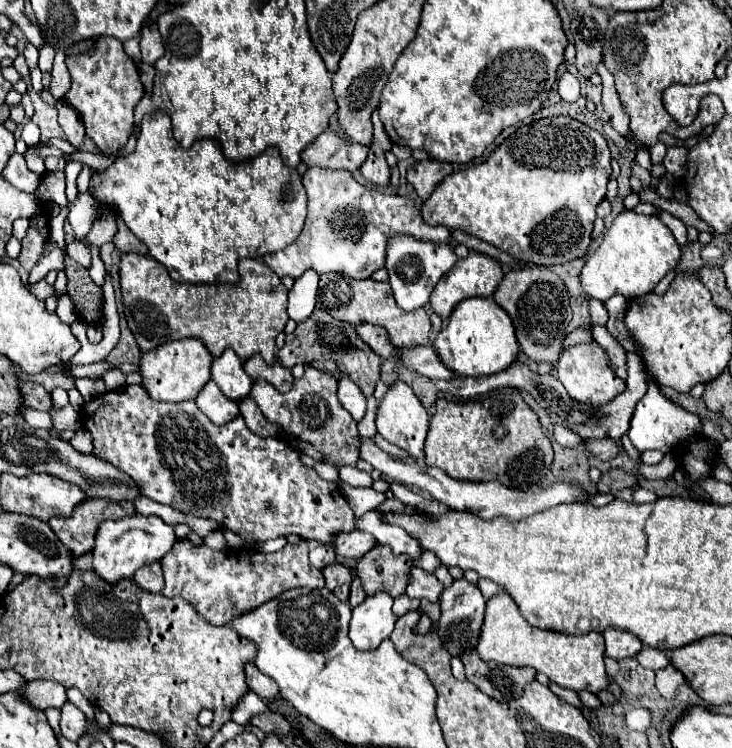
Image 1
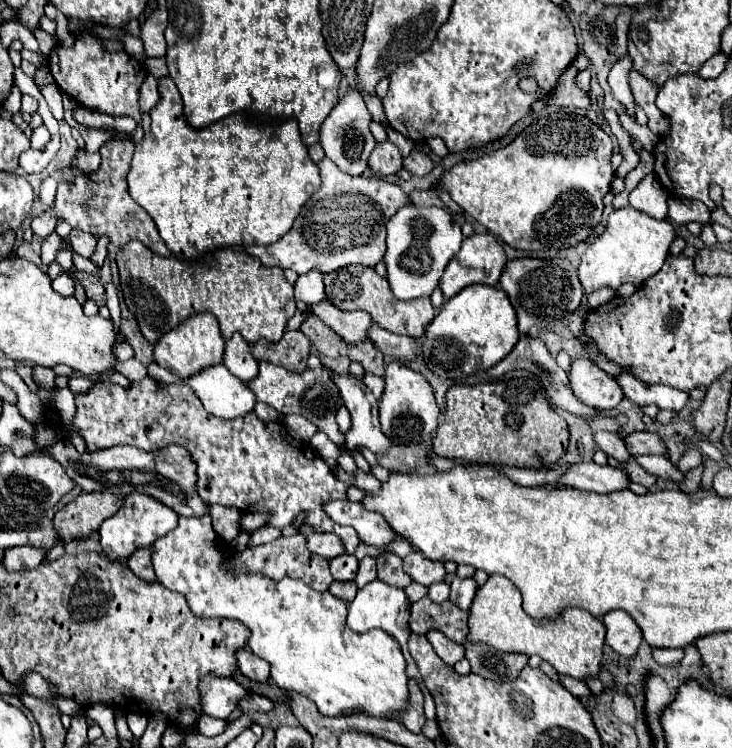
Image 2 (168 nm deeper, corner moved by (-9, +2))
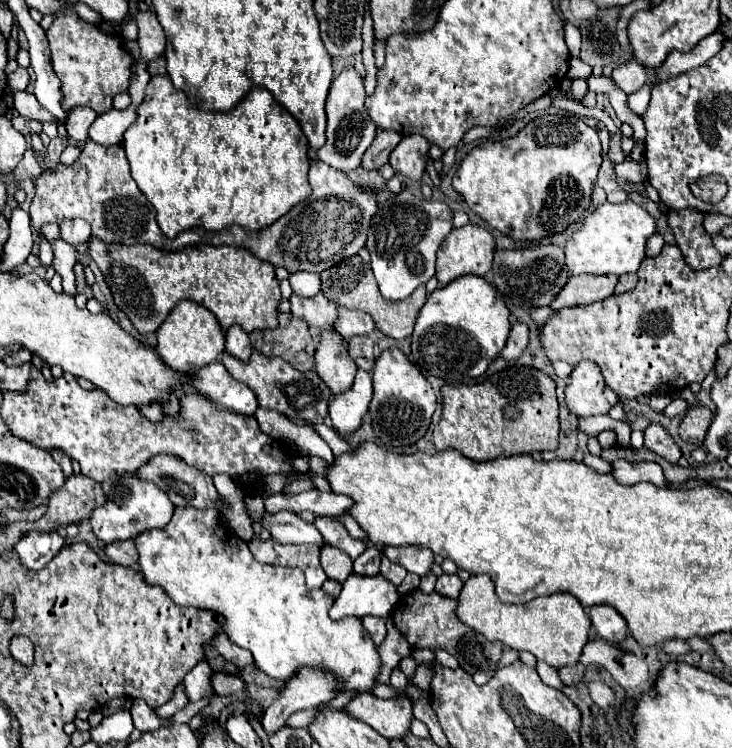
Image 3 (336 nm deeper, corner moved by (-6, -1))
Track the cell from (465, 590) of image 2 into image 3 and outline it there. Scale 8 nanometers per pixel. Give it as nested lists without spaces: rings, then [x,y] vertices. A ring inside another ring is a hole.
[[[443,574],[441,578],[437,578],[435,592],[437,592],[437,594],[443,594],[443,596],[447,596],[447,598],[457,600],[457,598],[459,598],[461,588],[463,588],[463,582],[459,580],[459,576],[457,576],[457,574],[453,574],[453,576]]]

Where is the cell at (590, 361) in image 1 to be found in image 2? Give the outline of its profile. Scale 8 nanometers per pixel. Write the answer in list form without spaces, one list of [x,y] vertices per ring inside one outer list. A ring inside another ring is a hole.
[[[578,357],[572,361],[570,385],[578,401],[598,411],[614,409],[624,397],[618,381],[586,357]]]

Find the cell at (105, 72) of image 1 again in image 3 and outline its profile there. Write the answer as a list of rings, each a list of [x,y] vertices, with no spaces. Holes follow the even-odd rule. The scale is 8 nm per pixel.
[[[61,10],[57,20],[47,30],[47,40],[51,48],[51,64],[61,80],[63,108],[89,106],[97,114],[105,114],[113,108],[113,96],[127,92],[131,82],[133,58],[123,48],[119,36],[109,36],[97,30],[97,26],[81,20],[77,14]]]

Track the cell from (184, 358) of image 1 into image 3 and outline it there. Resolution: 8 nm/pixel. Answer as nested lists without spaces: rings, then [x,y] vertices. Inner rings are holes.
[[[183,300],[179,302],[179,306],[173,308],[173,312],[169,314],[169,318],[161,324],[161,330],[157,330],[157,352],[161,356],[161,360],[177,372],[191,372],[197,370],[199,366],[207,366],[211,362],[215,362],[223,350],[225,350],[225,334],[217,322],[217,318],[203,308],[201,304]]]

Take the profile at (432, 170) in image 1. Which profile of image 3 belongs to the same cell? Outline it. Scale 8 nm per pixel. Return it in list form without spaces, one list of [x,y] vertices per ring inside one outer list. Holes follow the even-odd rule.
[[[421,134],[405,136],[389,156],[389,164],[401,176],[419,180],[425,172],[425,156],[429,152],[429,142]]]

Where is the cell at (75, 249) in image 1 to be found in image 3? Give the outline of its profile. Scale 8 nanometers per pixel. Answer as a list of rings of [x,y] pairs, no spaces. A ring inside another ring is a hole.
[[[83,220],[63,222],[63,224],[61,224],[61,238],[63,238],[67,244],[71,244],[71,246],[87,244],[89,238],[91,238],[91,228],[89,228],[87,222],[83,222]]]

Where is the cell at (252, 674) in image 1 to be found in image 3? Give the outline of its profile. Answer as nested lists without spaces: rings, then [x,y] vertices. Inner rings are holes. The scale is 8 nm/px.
[[[219,634],[213,642],[213,646],[219,650],[219,654],[227,660],[227,662],[233,662],[239,670],[243,670],[243,666],[251,666],[255,660],[253,656],[249,654],[249,650],[243,650],[239,646],[235,646],[225,634]]]

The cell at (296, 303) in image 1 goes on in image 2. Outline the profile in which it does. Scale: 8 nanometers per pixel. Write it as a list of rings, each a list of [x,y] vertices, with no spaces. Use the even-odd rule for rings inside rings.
[[[308,271],[304,275],[298,275],[294,283],[294,297],[304,301],[306,305],[320,303],[324,299],[324,283],[320,271]]]

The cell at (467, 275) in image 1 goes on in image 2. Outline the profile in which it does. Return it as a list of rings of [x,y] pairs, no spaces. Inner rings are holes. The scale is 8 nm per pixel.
[[[474,233],[470,237],[464,237],[462,247],[458,251],[458,255],[454,255],[454,259],[450,259],[442,279],[440,279],[440,289],[444,293],[446,299],[454,297],[458,291],[462,291],[464,287],[472,285],[472,283],[486,283],[486,285],[496,285],[498,277],[504,271],[506,265],[506,253],[502,249],[502,245],[496,241],[494,235],[490,233]]]

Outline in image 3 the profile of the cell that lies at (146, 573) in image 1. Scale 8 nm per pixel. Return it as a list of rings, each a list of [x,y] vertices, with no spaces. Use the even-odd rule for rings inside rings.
[[[113,542],[111,546],[105,546],[105,554],[111,558],[111,562],[129,566],[129,568],[139,568],[139,552],[135,548],[135,542]]]

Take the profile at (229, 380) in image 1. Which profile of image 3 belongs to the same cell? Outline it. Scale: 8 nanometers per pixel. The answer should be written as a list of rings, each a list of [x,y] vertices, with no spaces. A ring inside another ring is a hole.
[[[231,326],[227,332],[225,332],[225,338],[227,338],[227,344],[225,344],[225,352],[241,362],[249,362],[249,356],[253,352],[251,348],[251,342],[249,342],[249,336],[241,330],[241,326]]]

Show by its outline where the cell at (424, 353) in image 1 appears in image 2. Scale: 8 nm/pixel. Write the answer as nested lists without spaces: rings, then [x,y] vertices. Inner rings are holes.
[[[372,323],[370,331],[368,331],[368,339],[388,357],[394,357],[400,361],[414,357],[414,339],[412,337],[390,333],[390,331],[382,329],[380,325]]]

